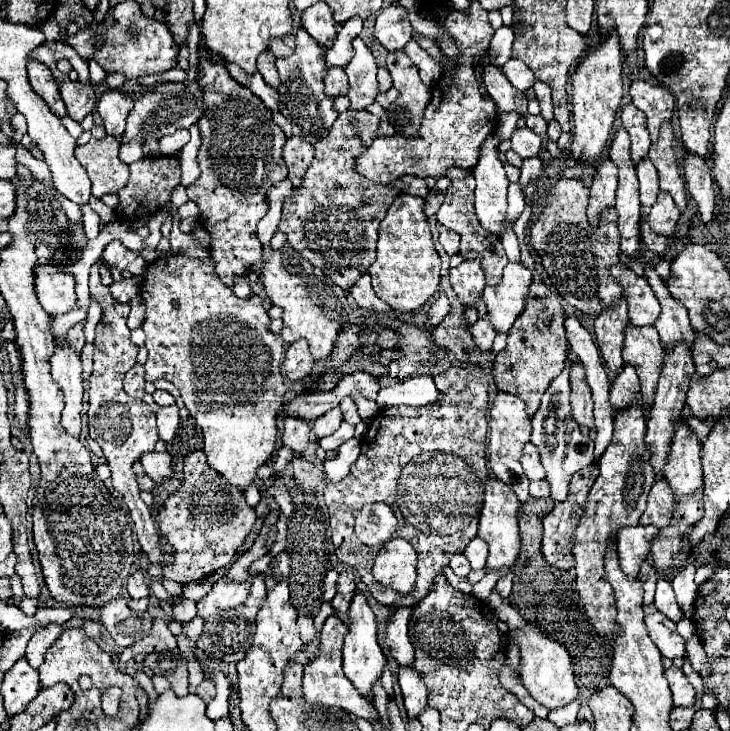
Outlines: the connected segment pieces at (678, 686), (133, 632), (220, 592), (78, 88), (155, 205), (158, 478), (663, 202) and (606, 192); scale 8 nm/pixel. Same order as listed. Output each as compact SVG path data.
M676 667L666 669L666 679L670 683L674 703L680 705L680 707L692 707L694 705L694 697L696 697L696 691L688 683L686 675L682 673L682 669L676 669Z
M114 599L100 609L100 621L120 647L130 647L144 639L152 629L148 613L132 611L126 599Z
M218 581L214 589L204 599L198 601L198 615L202 619L208 619L210 615L242 605L250 593L250 583L252 581L244 581L244 583Z
M64 81L60 87L60 95L66 103L66 111L74 121L82 121L96 109L96 93L90 85L82 85L80 81Z
M144 157L136 163L130 163L130 179L118 191L120 203L114 211L124 221L150 217L150 215L158 213L164 207L164 203L168 203L172 189L178 183L180 183L180 175L178 175L178 159L176 157Z
M152 451L152 453L146 453L146 455L142 455L142 461L140 461L142 465L144 465L144 469L146 469L146 475L152 479L152 481L156 481L156 483L164 483L166 479L170 479L172 477L172 471L170 471L170 463L172 463L172 457L170 457L170 453L156 453L156 451Z
M660 191L656 203L648 211L650 229L658 235L670 235L674 231L678 219L680 219L680 211L676 209L674 201L670 199L670 195Z
M604 161L596 167L594 183L590 187L590 203L588 203L588 221L596 229L600 221L600 213L614 207L614 193L618 181L618 167L612 161Z

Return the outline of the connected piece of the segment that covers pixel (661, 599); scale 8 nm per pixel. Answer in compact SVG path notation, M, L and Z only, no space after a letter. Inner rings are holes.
M658 579L658 585L656 585L656 597L654 597L654 605L660 613L668 615L674 623L678 623L684 615L682 615L682 609L678 607L676 603L676 597L674 597L674 591L672 591L672 585L668 579Z

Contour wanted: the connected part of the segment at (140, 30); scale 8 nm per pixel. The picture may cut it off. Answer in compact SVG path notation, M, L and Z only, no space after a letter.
M136 1L118 3L108 11L108 17L92 23L86 29L80 29L74 37L66 37L66 43L72 45L86 61L96 61L108 75L124 75L124 85L120 91L130 97L142 95L142 85L138 83L142 75L154 75L176 67L174 55L178 55L174 39L170 31L166 31L166 23L154 17L146 17Z

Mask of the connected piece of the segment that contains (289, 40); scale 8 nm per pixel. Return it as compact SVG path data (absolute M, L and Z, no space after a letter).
M288 35L286 39L276 39L274 43L270 43L270 51L276 57L290 57L294 53L294 41L296 41L296 35Z

